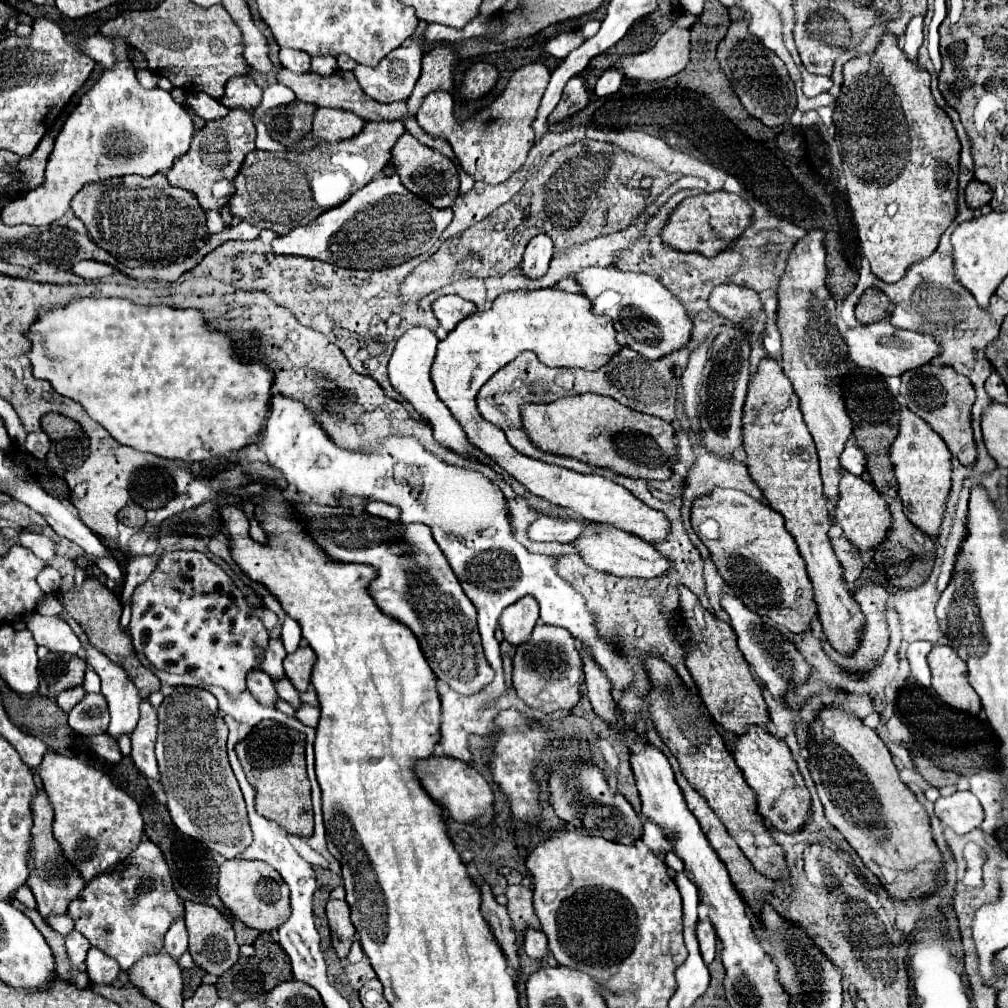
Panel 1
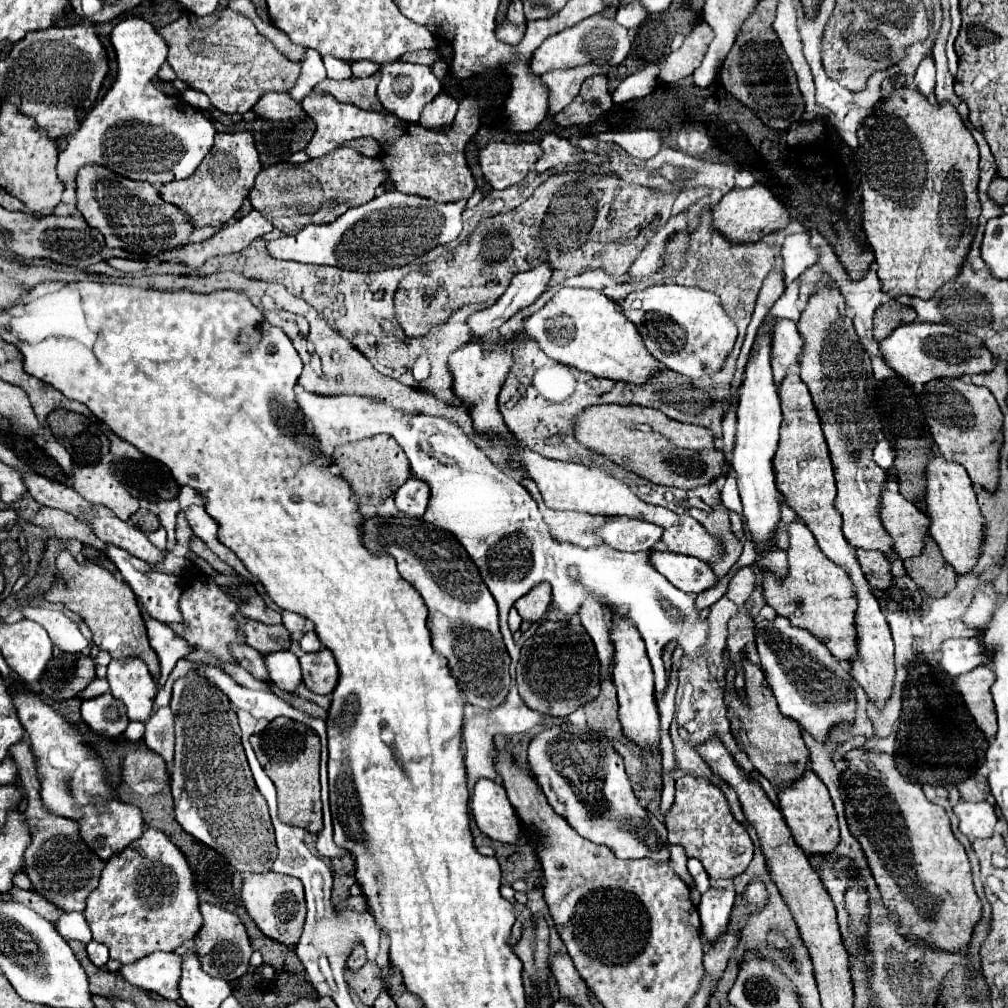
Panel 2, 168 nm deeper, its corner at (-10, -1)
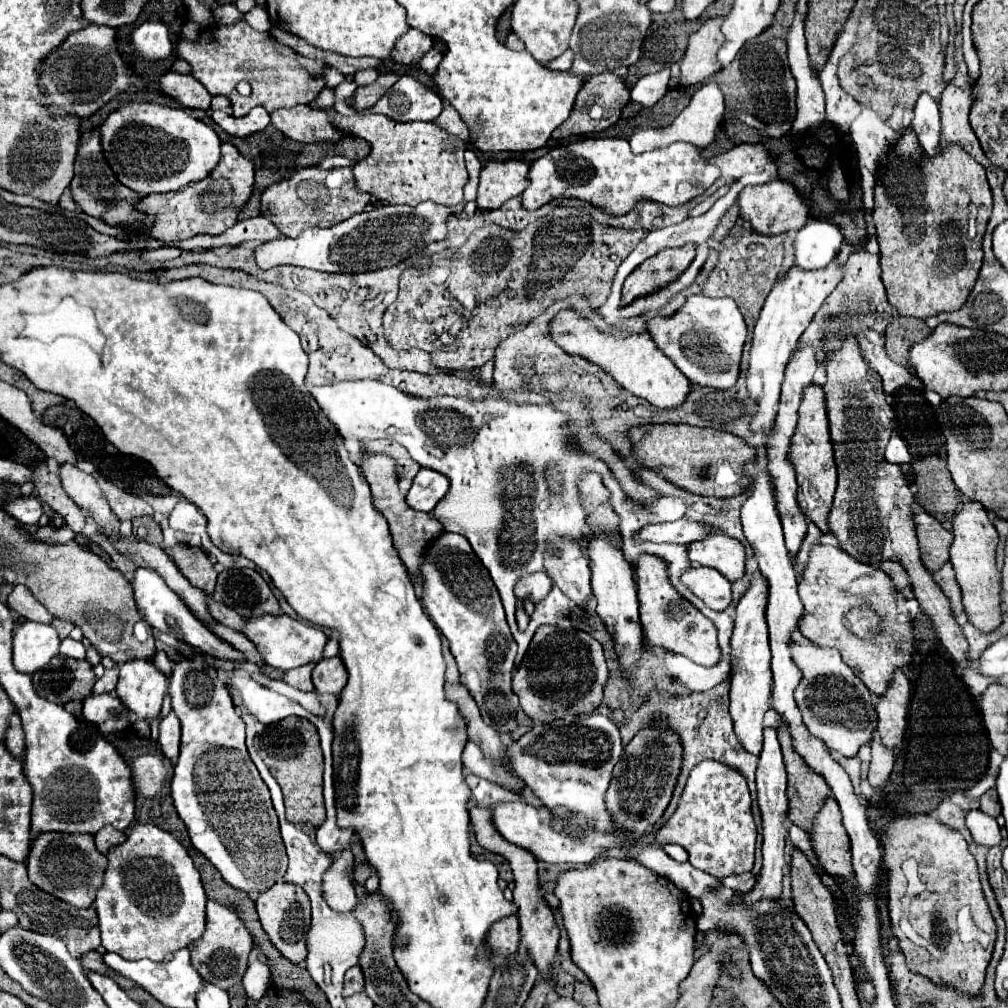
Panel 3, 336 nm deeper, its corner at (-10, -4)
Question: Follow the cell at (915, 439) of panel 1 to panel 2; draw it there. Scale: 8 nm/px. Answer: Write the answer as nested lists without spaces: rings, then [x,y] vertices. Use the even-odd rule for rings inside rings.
[[[938,455],[930,457],[928,469],[926,469],[926,481],[928,481],[926,513],[932,519],[930,537],[938,543],[944,559],[954,567],[956,575],[968,575],[978,563],[978,557],[982,553],[984,529],[986,529],[986,519],[982,517],[980,507],[976,503],[972,481],[966,469],[962,469],[962,465],[948,463]]]

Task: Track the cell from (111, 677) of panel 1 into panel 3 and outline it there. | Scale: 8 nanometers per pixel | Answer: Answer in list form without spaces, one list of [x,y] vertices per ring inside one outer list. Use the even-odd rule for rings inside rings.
[[[128,660],[120,666],[116,694],[122,704],[138,718],[156,718],[160,714],[166,690],[166,676],[150,660]]]

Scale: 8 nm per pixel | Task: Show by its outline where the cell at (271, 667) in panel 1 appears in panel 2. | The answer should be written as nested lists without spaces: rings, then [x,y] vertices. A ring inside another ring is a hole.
[[[246,619],[242,623],[242,639],[250,647],[254,647],[256,651],[260,651],[260,653],[284,649],[282,645],[278,645],[278,643],[272,641],[274,637],[284,637],[284,635],[286,635],[286,627],[284,625],[280,625],[280,629],[270,629],[268,625],[264,625],[260,621],[252,621],[252,619]]]

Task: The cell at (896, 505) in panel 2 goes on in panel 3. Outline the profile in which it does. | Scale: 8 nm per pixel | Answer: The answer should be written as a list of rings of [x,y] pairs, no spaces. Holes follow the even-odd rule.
[[[924,510],[914,512],[912,522],[916,526],[916,538],[920,544],[922,562],[932,572],[932,568],[942,566],[948,560],[950,532],[942,528],[942,524]]]

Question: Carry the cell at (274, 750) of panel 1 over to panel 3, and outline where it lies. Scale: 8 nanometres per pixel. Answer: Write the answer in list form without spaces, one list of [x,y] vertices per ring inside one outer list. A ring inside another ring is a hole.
[[[288,716],[258,734],[254,738],[254,746],[282,788],[286,820],[292,824],[310,822],[314,828],[318,828],[326,818],[326,812],[322,800],[322,748],[314,724],[296,716]]]

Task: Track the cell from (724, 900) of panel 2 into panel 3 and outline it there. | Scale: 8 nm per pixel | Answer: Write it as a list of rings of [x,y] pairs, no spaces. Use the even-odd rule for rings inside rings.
[[[746,872],[746,874],[740,874],[740,876],[728,876],[724,880],[720,880],[724,886],[730,886],[734,892],[750,892],[750,888],[754,886],[756,878]]]

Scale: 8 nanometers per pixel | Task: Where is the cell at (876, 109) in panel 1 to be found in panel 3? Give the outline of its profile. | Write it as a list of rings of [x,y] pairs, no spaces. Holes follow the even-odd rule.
[[[912,128],[904,130],[904,134],[888,148],[884,162],[876,168],[872,210],[876,240],[880,244],[882,282],[886,286],[888,302],[898,310],[898,314],[924,320],[926,316],[952,312],[964,304],[982,266],[982,236],[990,212],[992,192],[986,172],[972,154],[968,154],[958,142],[952,142],[946,148],[940,148],[936,156],[926,156],[916,132]]]

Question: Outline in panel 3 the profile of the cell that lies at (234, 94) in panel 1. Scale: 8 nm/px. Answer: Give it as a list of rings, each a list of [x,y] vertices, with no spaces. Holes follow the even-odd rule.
[[[306,104],[294,108],[278,108],[270,112],[272,126],[276,126],[284,136],[298,142],[322,142],[340,140],[342,134],[334,130],[328,122],[324,110],[314,110]]]

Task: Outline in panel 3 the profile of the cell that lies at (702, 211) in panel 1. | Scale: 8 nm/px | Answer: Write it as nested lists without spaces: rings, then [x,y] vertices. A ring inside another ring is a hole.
[[[772,180],[768,184],[744,188],[738,196],[738,210],[740,210],[740,218],[746,220],[754,232],[760,232],[764,236],[774,236],[774,234],[782,234],[782,232],[796,232],[808,220],[806,204],[802,204],[802,200],[798,200],[794,186],[790,186],[782,180]]]

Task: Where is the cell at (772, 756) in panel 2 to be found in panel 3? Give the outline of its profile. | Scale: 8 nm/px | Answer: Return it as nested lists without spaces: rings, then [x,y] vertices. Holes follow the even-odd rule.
[[[780,720],[780,726],[774,728],[782,746],[784,754],[784,766],[788,772],[788,818],[804,828],[810,830],[810,820],[814,818],[814,812],[822,806],[822,800],[828,796],[828,784],[826,780],[808,768],[808,764],[802,760],[802,756],[792,746],[792,734],[784,720]]]

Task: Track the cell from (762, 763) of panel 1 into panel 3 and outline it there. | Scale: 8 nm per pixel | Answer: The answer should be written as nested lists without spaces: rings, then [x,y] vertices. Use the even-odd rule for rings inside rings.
[[[826,798],[822,808],[812,820],[810,842],[814,848],[820,866],[830,876],[848,876],[852,878],[850,868],[850,840],[842,826],[842,816],[838,802],[834,798]]]

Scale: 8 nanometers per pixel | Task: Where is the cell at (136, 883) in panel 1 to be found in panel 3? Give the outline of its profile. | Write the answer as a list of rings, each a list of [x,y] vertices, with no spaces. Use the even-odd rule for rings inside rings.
[[[136,824],[126,830],[126,842],[110,848],[108,868],[104,872],[104,884],[96,894],[94,910],[98,914],[98,928],[102,946],[108,952],[116,952],[126,960],[150,958],[154,962],[164,960],[166,954],[176,952],[204,934],[204,906],[206,894],[200,882],[200,874],[192,864],[192,858],[184,846],[166,830],[154,824]]]

